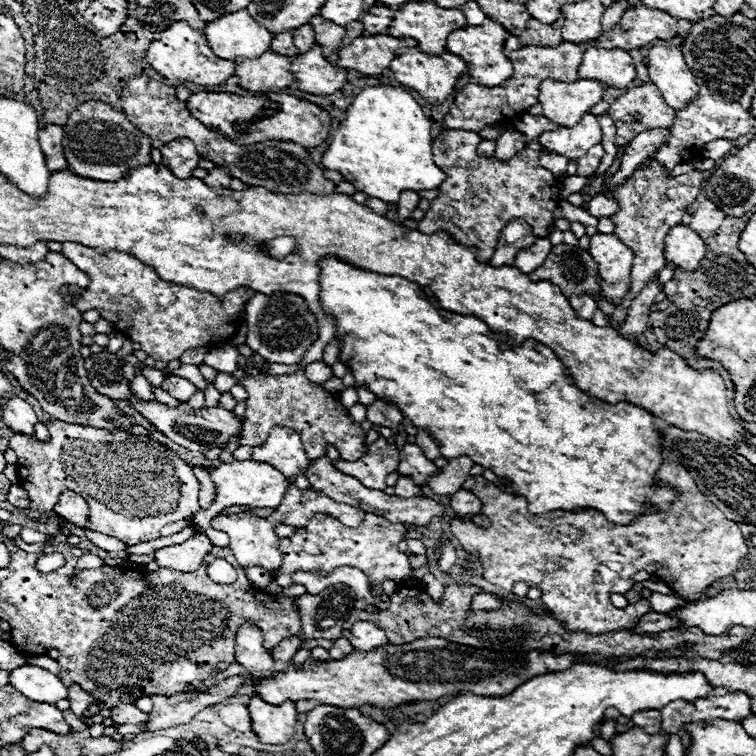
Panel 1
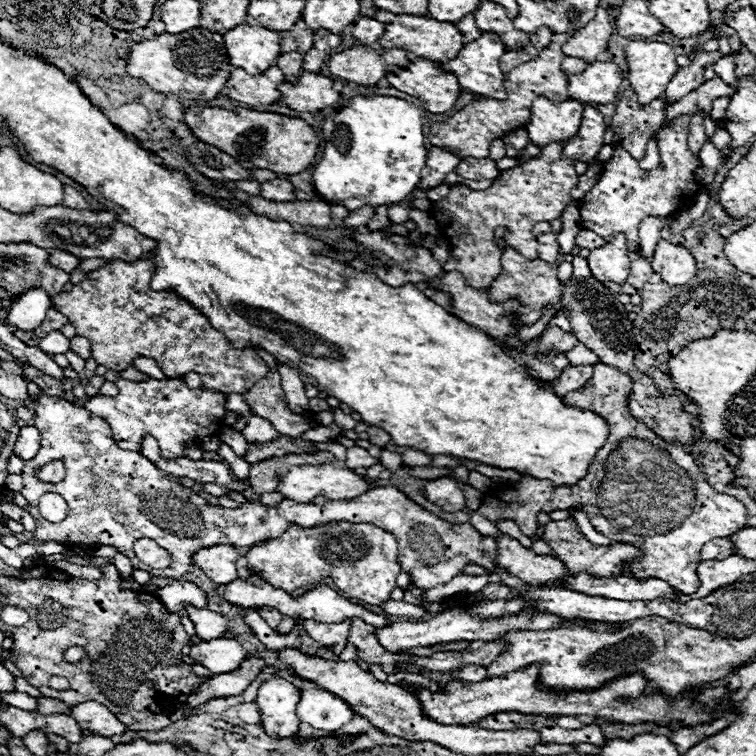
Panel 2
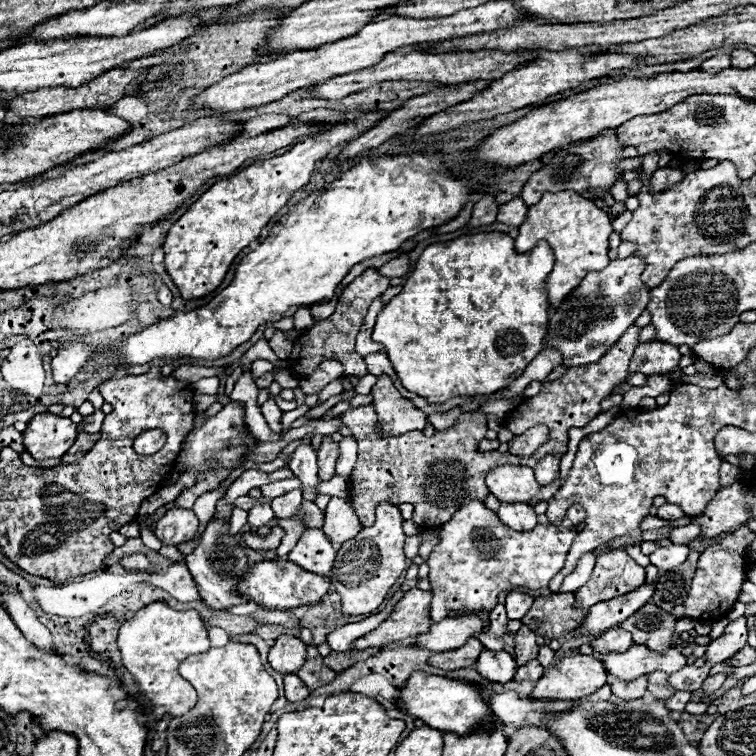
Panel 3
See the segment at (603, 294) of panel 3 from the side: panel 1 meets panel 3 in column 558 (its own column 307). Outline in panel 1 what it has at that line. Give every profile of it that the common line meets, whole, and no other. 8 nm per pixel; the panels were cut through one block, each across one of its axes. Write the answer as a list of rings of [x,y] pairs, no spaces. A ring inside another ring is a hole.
[[[288,292],[254,294],[246,304],[246,326],[248,346],[262,358],[278,364],[298,364],[318,338],[316,316],[304,304],[304,298]]]

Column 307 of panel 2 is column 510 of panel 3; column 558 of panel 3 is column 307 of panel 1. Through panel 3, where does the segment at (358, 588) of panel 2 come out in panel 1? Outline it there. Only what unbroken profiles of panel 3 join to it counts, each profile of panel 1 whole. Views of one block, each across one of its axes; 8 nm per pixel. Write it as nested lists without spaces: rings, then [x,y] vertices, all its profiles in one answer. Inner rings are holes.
[[[314,514],[304,528],[298,528],[294,536],[280,538],[280,552],[282,552],[282,566],[274,574],[292,574],[296,570],[322,570],[322,574],[332,572],[338,566],[354,566],[360,568],[370,582],[374,582],[374,592],[382,592],[382,582],[394,580],[404,582],[410,580],[412,568],[408,562],[408,554],[398,550],[398,544],[406,532],[404,524],[392,524],[384,516],[366,514],[366,520],[358,528],[344,526],[338,518],[328,514]]]

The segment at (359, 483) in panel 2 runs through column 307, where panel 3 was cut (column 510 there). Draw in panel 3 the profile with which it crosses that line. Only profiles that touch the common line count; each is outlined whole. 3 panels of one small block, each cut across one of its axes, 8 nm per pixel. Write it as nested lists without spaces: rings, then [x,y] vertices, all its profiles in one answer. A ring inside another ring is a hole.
[[[500,466],[494,468],[486,476],[488,490],[500,502],[522,502],[528,504],[532,498],[538,496],[540,484],[534,478],[534,470],[530,466]]]

